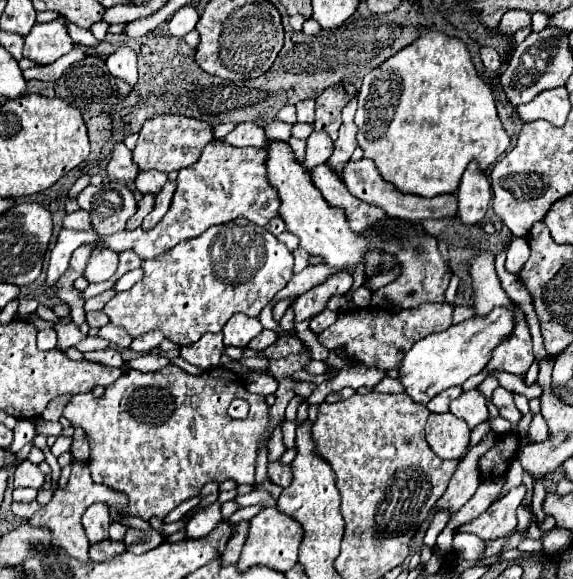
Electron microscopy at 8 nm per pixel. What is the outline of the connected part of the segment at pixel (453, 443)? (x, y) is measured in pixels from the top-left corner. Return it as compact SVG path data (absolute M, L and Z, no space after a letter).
M431 414L427 420L429 448L443 460L461 460L469 446L469 428L463 420L447 414Z

